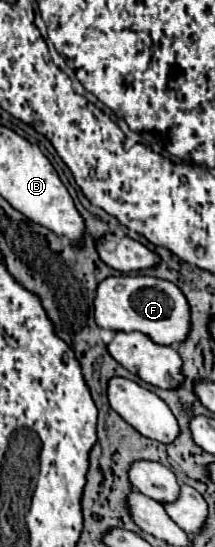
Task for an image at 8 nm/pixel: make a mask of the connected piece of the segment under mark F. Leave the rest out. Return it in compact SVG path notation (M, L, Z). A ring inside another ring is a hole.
M120 275L106 277L96 287L94 297L94 319L98 327L110 331L140 331L146 333L152 341L162 345L176 345L188 333L188 303L182 291L164 279L146 277L146 275Z

